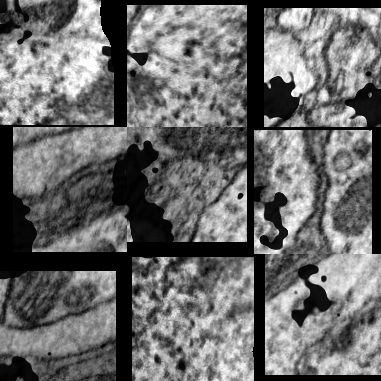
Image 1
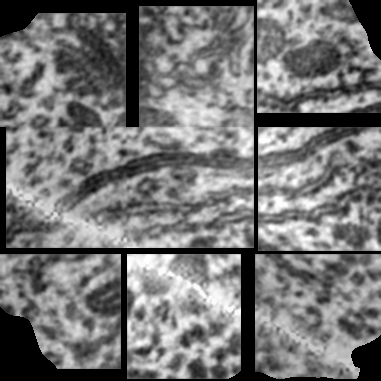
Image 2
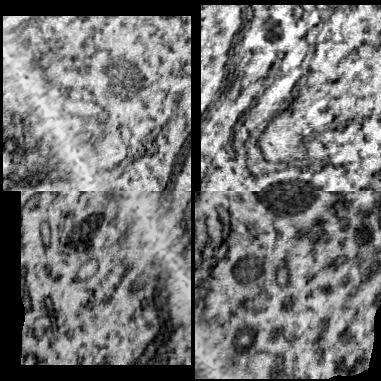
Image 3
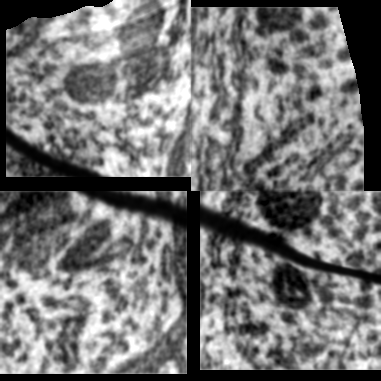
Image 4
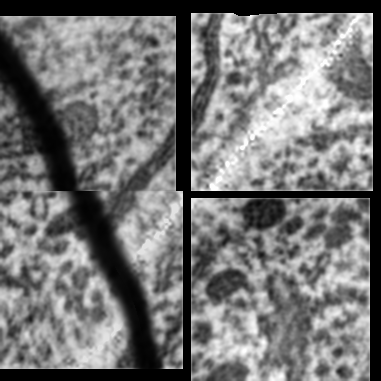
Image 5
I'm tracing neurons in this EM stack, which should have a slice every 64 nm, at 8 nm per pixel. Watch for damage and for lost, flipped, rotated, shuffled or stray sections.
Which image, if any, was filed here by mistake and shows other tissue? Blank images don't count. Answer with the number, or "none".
1

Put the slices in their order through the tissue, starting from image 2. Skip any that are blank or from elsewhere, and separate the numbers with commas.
2, 4, 3, 5

